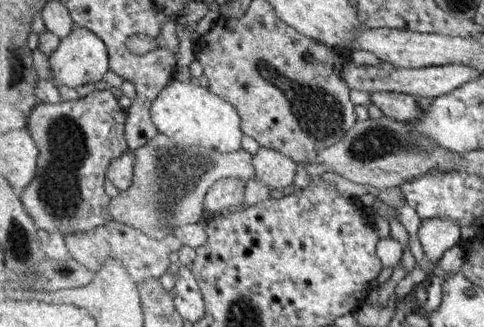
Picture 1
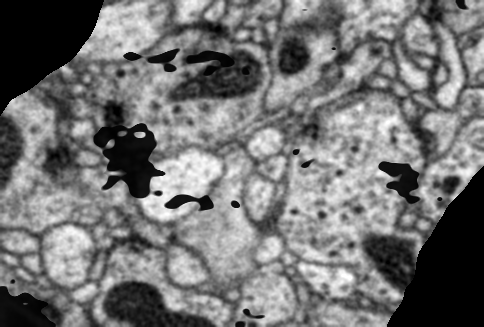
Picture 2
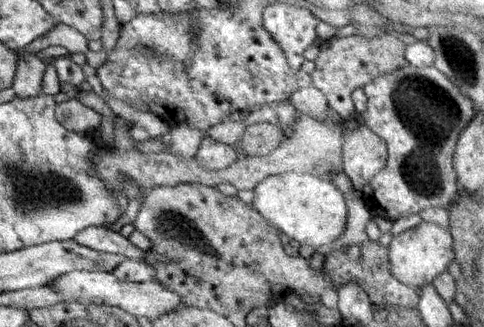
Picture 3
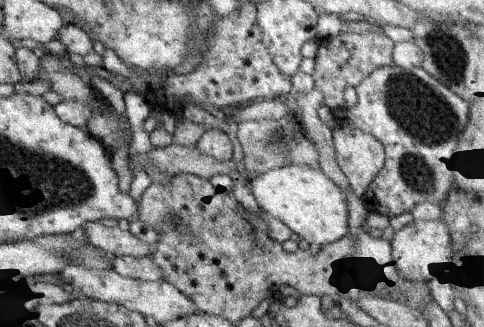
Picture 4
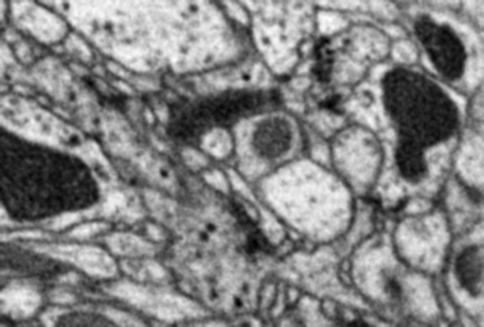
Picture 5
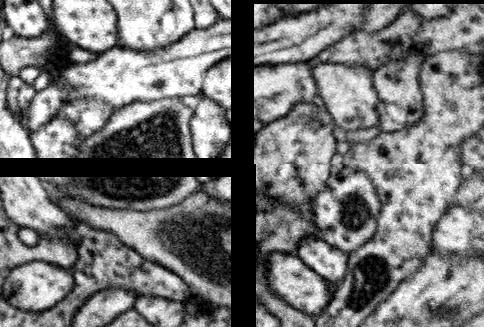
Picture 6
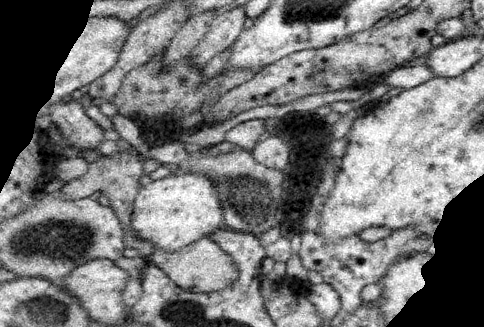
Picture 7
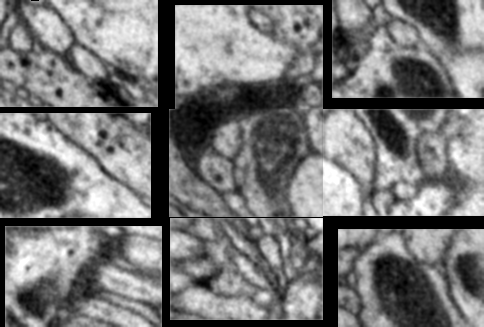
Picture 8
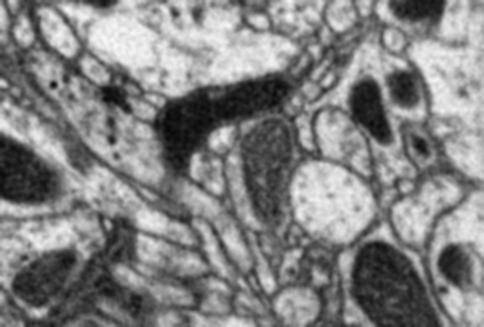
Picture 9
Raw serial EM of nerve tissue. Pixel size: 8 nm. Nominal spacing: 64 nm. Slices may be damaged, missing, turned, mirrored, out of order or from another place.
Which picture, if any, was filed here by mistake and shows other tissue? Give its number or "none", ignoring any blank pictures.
6

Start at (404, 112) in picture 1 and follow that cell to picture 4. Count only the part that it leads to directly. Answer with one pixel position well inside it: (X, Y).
(120, 244)

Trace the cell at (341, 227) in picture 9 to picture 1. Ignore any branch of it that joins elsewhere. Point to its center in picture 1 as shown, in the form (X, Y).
(190, 114)

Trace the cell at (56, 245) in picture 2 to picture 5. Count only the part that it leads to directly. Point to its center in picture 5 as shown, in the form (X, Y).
(424, 243)

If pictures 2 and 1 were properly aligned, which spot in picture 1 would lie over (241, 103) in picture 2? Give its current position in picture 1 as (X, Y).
(293, 131)

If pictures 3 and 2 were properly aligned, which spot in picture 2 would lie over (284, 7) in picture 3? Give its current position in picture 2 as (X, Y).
(352, 286)

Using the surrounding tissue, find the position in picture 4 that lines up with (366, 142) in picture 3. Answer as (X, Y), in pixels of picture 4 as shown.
(362, 144)

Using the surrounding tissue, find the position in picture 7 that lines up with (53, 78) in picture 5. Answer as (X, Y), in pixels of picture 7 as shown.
(408, 39)

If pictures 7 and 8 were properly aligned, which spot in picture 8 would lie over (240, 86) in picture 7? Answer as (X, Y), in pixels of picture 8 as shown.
(182, 200)

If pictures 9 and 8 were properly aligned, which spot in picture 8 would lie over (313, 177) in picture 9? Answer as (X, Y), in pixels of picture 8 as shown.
(319, 175)

